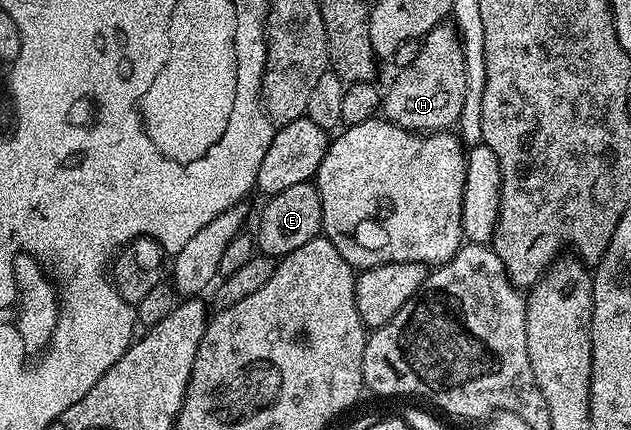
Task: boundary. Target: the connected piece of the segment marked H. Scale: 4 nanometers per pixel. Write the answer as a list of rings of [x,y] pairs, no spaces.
[[[444,22],[429,30],[419,45],[417,58],[408,68],[398,73],[399,77],[388,86],[381,96],[381,112],[391,123],[408,128],[411,132],[446,132],[454,129],[459,122],[461,106],[465,106],[465,58],[463,46],[459,43],[459,33],[454,23]]]

